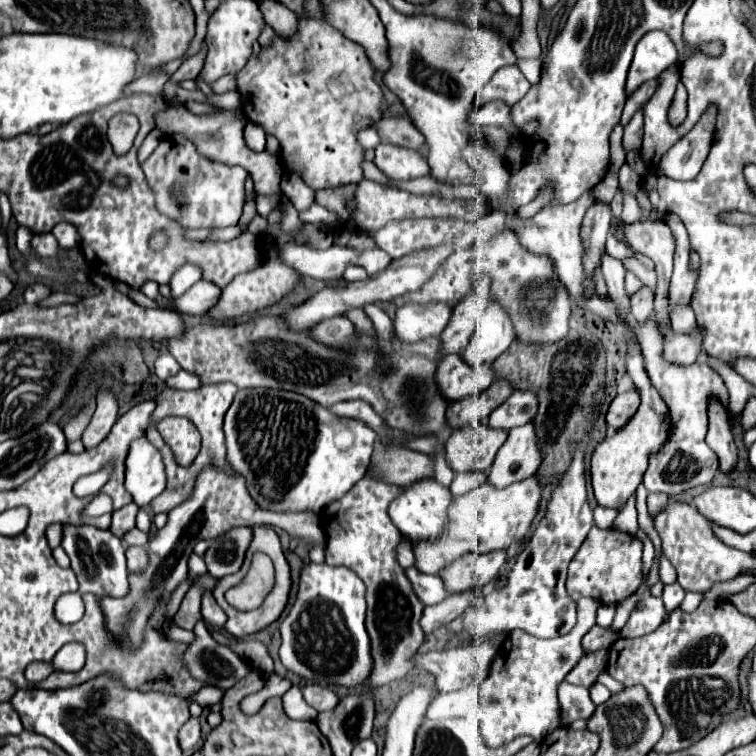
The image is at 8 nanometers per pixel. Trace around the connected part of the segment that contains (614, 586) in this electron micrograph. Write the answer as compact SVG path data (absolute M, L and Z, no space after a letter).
M597 526L591 528L589 536L585 538L583 546L575 554L575 558L569 564L569 578L567 578L567 592L577 602L579 598L595 598L601 604L619 604L631 594L637 592L637 588L643 582L643 544L625 532L619 532L615 528L601 530Z

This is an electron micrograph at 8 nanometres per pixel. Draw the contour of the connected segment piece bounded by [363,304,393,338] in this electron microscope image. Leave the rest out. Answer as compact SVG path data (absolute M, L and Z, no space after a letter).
M369 304L369 306L365 306L363 310L365 310L365 314L371 318L371 322L375 324L377 334L379 334L381 338L391 338L391 336L393 336L393 322L391 322L391 318L389 318L383 310L379 310L379 306Z

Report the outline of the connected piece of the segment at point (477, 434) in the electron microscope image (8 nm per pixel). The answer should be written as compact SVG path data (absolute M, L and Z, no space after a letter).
M473 422L451 432L445 442L445 458L453 472L487 470L507 438L507 430L491 430L487 422Z

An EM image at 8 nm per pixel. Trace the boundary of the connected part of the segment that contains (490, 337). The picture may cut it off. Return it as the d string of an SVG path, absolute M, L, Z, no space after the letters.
M491 300L477 324L471 344L463 352L463 358L477 368L483 364L493 364L495 358L501 356L511 346L513 340L515 328L505 306Z

